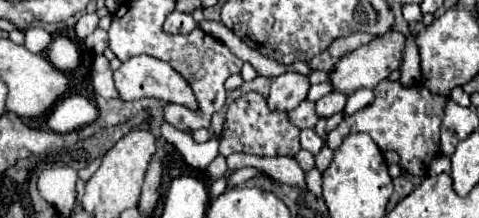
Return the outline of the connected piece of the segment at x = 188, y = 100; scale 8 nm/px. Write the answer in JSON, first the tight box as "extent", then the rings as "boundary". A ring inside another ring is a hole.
{"extent":[114,55,198,111],"boundary":[[[138,55],[138,57],[124,61],[114,71],[114,85],[116,85],[118,97],[122,101],[136,101],[136,99],[142,99],[142,97],[154,97],[154,99],[162,99],[162,101],[168,101],[168,103],[184,105],[192,111],[198,109],[196,95],[192,93],[192,87],[184,81],[184,77],[180,73],[176,73],[176,69],[172,69],[172,65],[168,65],[166,61],[160,61],[156,57]]]}

